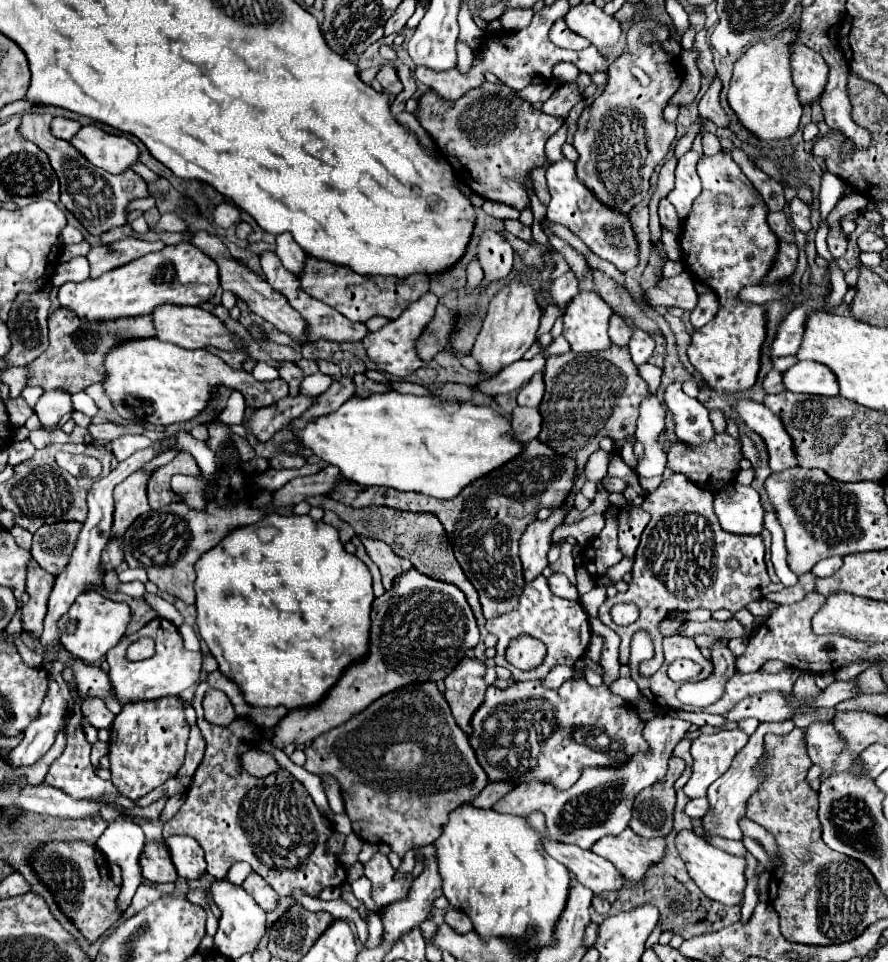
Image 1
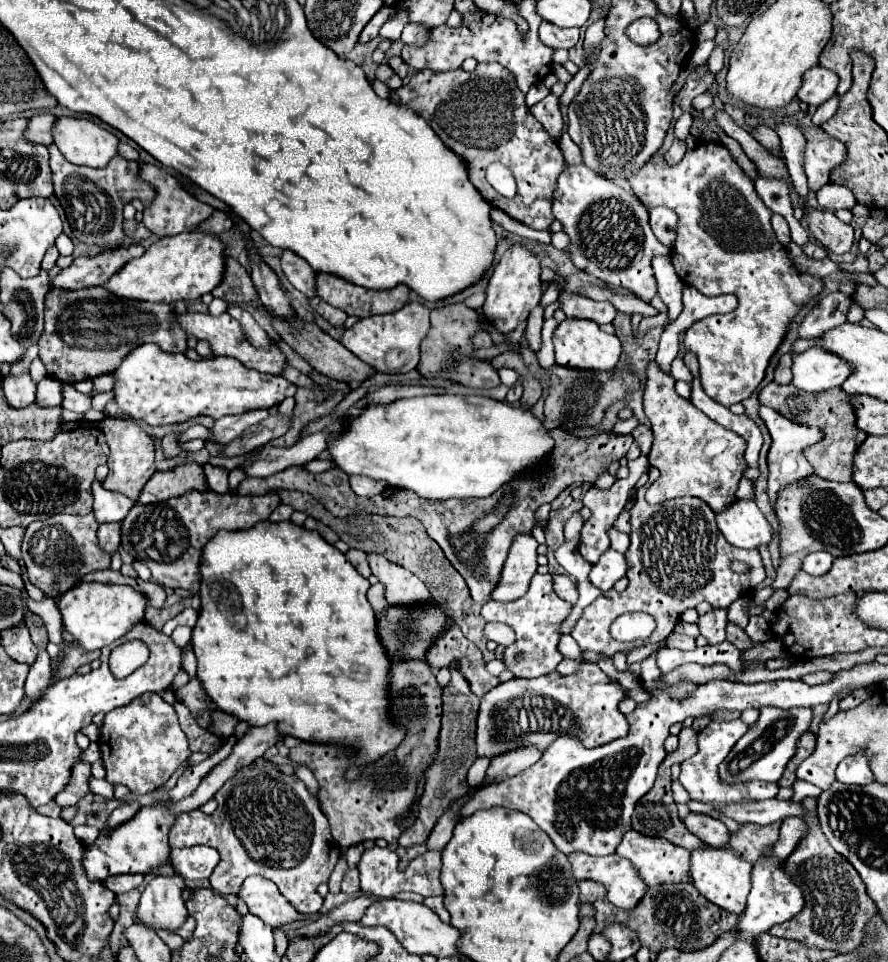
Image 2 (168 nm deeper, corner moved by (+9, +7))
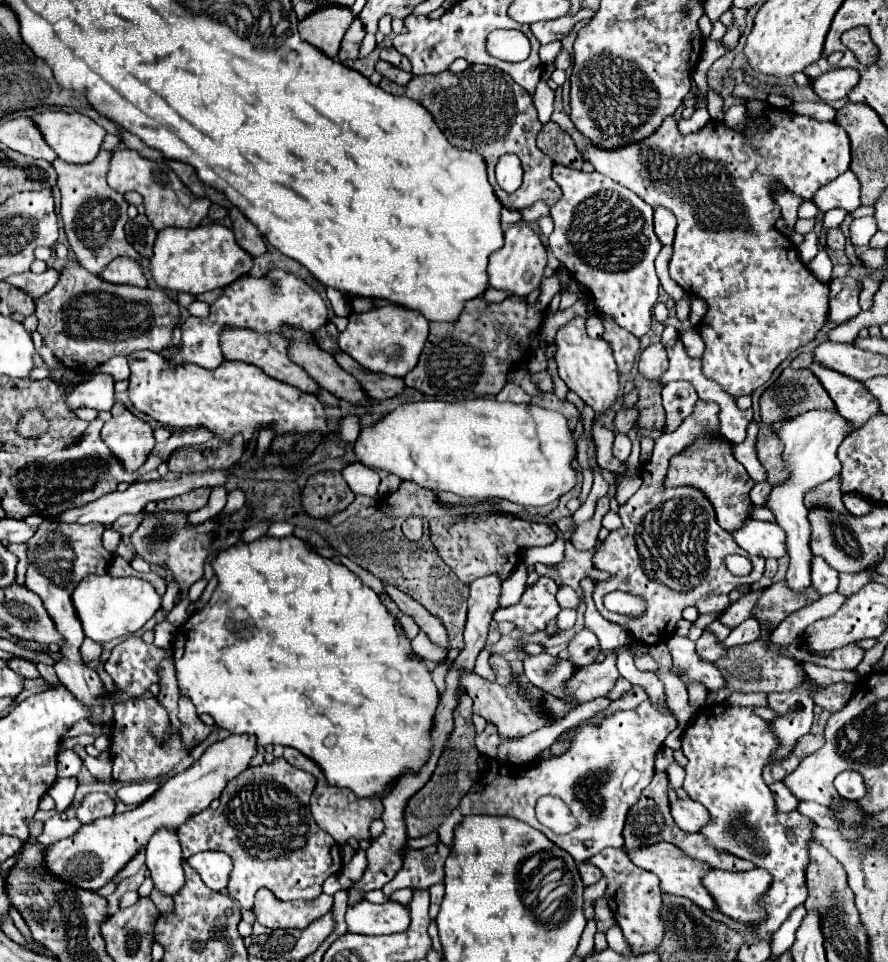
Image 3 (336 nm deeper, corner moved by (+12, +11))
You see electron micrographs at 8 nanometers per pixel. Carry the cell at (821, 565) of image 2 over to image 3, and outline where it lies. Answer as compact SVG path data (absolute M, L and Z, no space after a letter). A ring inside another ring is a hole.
M818 556L812 558L812 588L820 596L836 592L838 588L838 574L832 572L832 568L828 568L828 564L824 564Z

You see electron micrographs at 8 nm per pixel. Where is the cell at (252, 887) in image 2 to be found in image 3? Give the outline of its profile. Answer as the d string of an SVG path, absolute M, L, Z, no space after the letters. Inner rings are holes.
M260 890L256 894L254 914L262 926L272 930L276 928L308 928L314 920L322 918L332 910L334 896L320 894L314 900L294 900L294 902L280 902L272 892Z

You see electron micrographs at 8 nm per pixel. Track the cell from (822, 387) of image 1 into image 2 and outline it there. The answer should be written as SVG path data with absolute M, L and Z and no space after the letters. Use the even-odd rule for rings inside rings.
M809 348L803 354L793 356L793 380L791 384L807 390L807 392L825 392L831 390L839 384L843 384L843 380L851 374L851 368L847 368L847 364L843 360L839 360L837 356L831 356L831 352L823 352L821 348Z

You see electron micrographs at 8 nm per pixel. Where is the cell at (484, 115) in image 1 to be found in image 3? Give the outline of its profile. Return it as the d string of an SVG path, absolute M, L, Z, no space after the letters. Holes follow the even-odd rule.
M468 66L462 74L452 74L446 70L440 74L414 76L406 86L398 86L388 78L382 78L380 88L388 94L408 96L420 102L434 116L436 124L450 144L482 154L488 164L490 182L494 180L494 166L498 158L506 152L516 154L522 160L524 168L522 186L514 194L500 190L500 186L494 186L496 196L504 208L522 210L538 200L544 200L548 206L552 206L562 196L560 186L550 176L552 160L544 156L544 152L540 152L536 146L536 136L542 130L542 124L538 120L532 98L506 72L500 72L492 66Z

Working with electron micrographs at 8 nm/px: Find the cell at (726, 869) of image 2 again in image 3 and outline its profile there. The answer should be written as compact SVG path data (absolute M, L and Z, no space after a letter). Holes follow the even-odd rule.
M764 868L740 874L712 870L704 876L704 886L716 900L718 912L740 922L764 920L766 910L760 908L758 900L766 894L770 884L772 876Z

